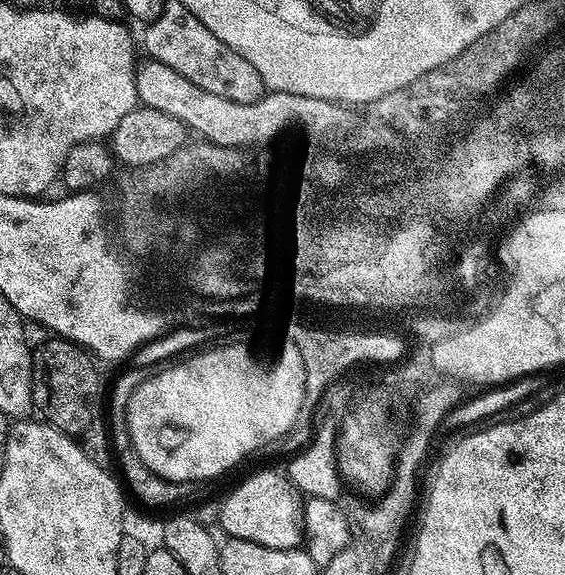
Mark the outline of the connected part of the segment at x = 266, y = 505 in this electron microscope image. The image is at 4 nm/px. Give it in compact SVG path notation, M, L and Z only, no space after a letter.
M264 469L261 473L250 474L224 502L219 502L218 525L225 529L228 537L262 543L262 547L295 549L305 540L304 503L305 498L289 477L283 472L275 473L272 469Z

